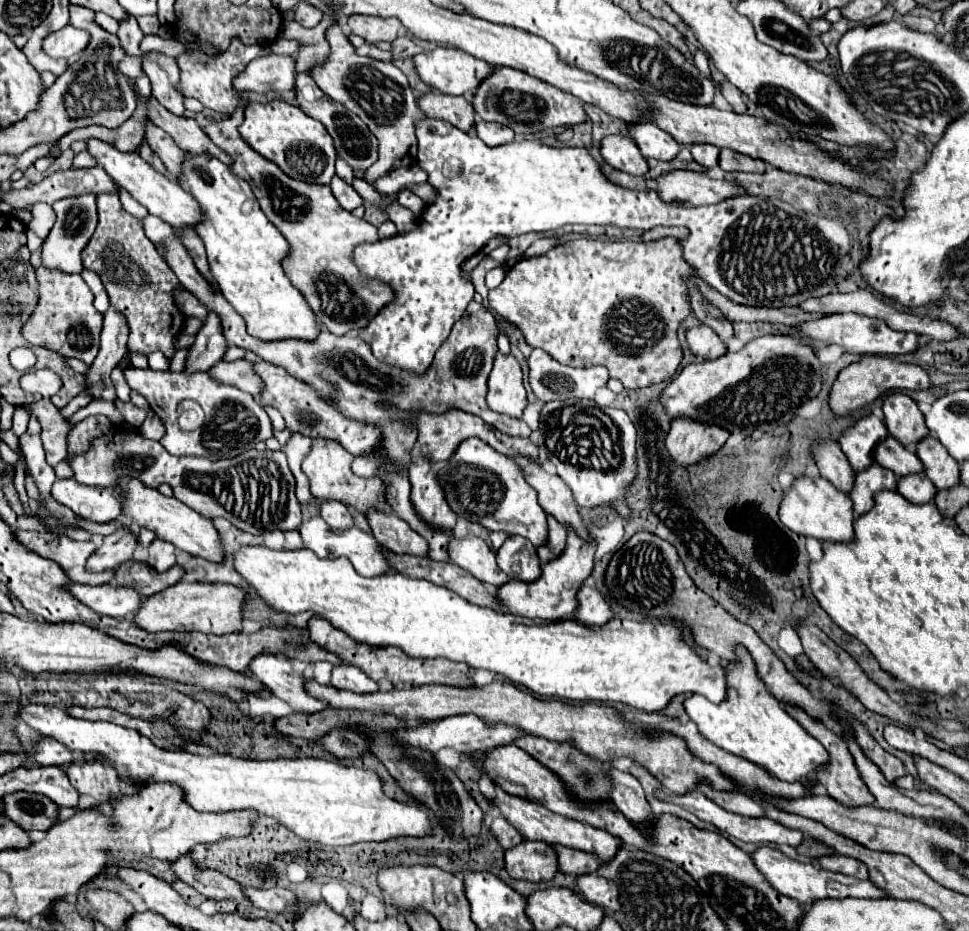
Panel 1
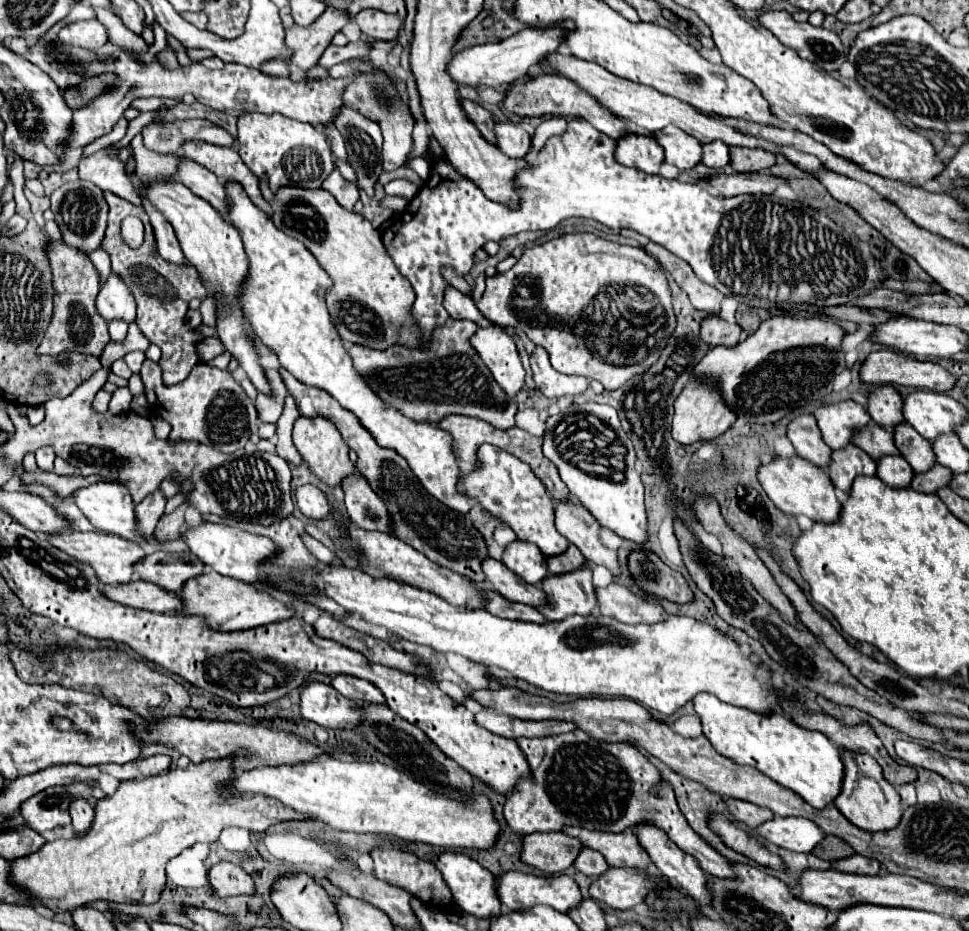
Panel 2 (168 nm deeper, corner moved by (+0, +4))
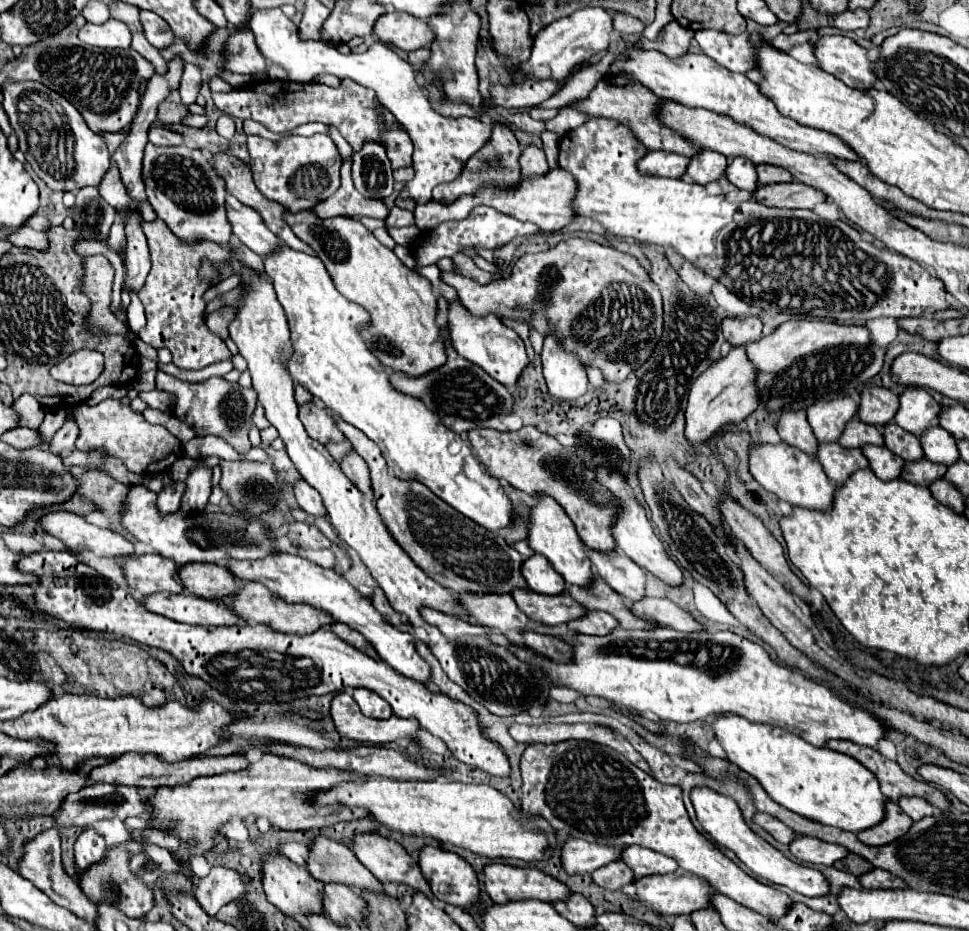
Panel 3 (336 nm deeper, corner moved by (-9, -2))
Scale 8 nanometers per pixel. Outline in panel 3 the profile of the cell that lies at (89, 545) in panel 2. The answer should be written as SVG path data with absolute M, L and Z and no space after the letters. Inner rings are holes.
M143 553L123 557L123 577L127 585L143 595L169 591L179 593L181 587L175 583L177 565L161 555Z

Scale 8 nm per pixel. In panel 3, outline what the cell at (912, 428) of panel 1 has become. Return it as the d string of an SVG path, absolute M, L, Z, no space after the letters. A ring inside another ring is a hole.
M865 387L861 393L859 419L877 427L893 421L899 409L899 395L883 387Z

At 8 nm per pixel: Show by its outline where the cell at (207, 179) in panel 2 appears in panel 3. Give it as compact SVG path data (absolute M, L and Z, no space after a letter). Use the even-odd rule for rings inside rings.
M229 197L225 201L225 209L227 209L227 219L231 223L231 231L233 235L237 235L237 239L247 245L251 251L255 251L257 255L267 255L267 251L271 251L271 247L277 247L281 241L265 227L263 219L259 217L259 213L247 205L243 205L241 201L237 201L235 197Z

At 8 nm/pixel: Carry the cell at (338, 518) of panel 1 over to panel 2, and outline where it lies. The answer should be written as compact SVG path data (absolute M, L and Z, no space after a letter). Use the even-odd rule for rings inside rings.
M302 485L296 487L294 491L296 497L296 505L302 511L302 515L310 517L310 519L324 519L330 515L330 505L328 505L328 497L324 491L320 491L314 485Z

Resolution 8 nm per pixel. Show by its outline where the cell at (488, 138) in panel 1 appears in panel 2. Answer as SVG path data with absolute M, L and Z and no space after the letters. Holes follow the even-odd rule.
M498 123L496 137L498 137L498 147L508 157L524 157L524 153L530 153L532 149L530 135L514 123Z

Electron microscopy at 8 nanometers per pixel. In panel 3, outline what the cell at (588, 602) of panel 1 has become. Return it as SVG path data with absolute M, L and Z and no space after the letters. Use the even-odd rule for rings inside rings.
M643 597L641 601L629 603L629 609L633 615L653 625L671 627L677 631L701 631L703 629L687 611L683 611L669 599Z

